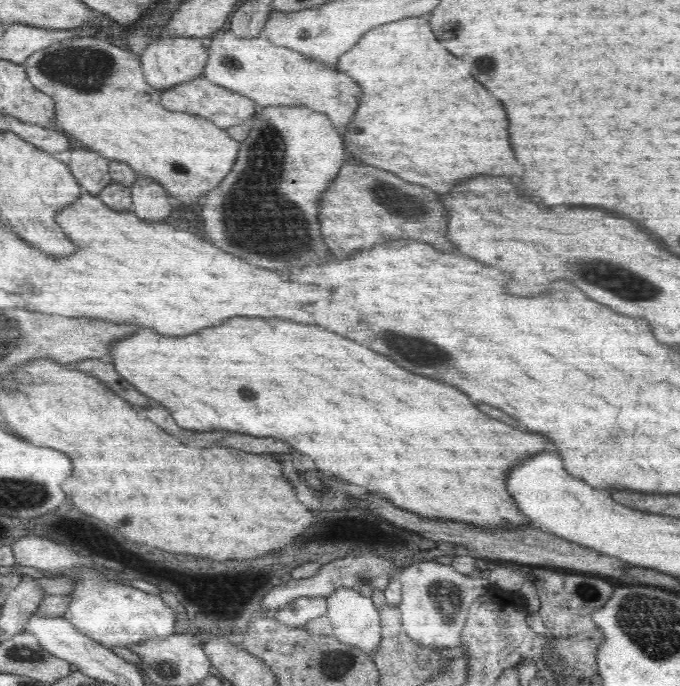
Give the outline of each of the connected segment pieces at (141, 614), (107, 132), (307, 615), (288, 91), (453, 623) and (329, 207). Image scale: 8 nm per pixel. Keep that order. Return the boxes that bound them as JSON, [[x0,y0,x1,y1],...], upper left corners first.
[[11,534,179,648],[23,36,240,205],[276,597,327,628],[203,27,360,136],[396,560,491,650],[317,163,460,258]]

